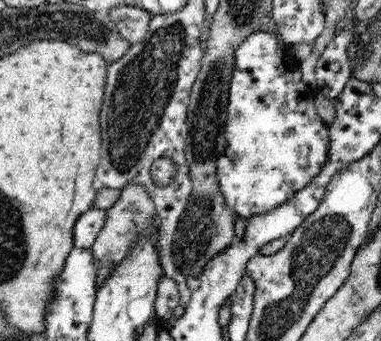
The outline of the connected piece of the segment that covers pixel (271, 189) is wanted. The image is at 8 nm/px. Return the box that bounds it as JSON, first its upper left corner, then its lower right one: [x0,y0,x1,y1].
[216,27,329,219]

